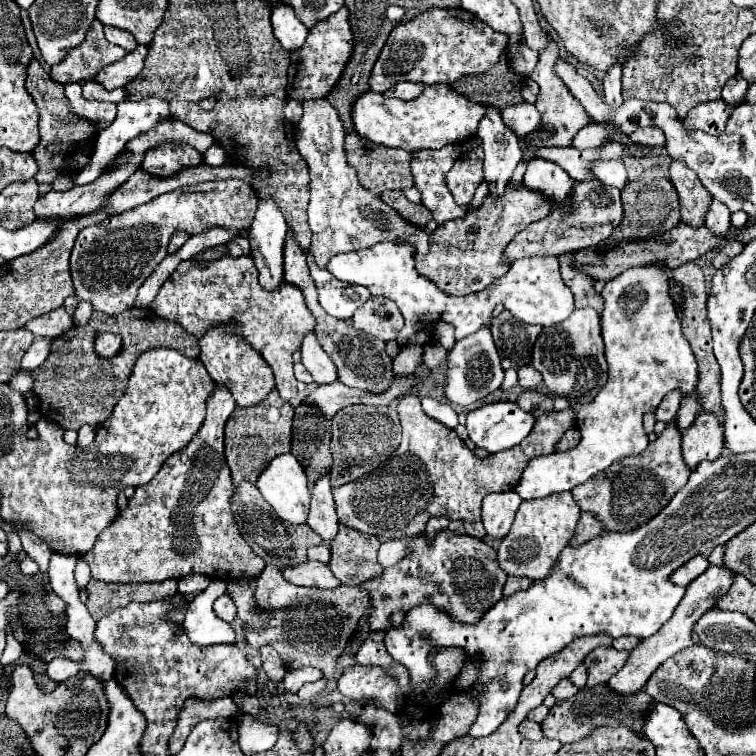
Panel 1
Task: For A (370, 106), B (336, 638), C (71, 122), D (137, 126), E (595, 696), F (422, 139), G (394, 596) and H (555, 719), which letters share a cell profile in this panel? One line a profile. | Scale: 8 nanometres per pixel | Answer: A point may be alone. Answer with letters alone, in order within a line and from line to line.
A F
B
C
D
E H
G

